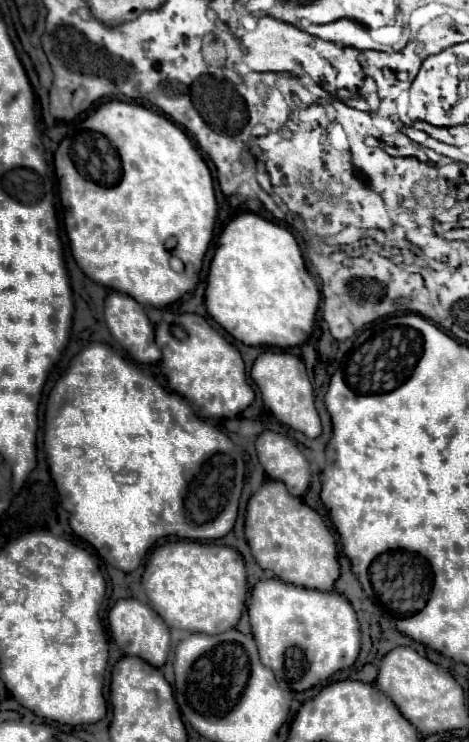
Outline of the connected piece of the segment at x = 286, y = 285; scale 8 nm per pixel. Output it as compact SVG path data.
M242 213L226 225L206 285L206 311L226 333L254 347L302 345L312 333L318 301L316 281L306 271L300 247L286 227L254 213Z

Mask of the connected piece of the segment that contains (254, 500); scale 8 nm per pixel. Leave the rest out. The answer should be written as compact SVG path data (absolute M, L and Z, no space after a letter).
M266 481L258 493L250 497L246 509L246 541L256 563L262 569L274 571L278 579L318 591L334 589L340 575L336 541L322 517L300 499L288 495L284 483Z

